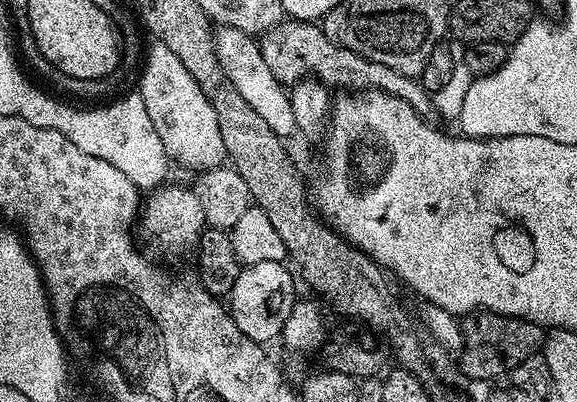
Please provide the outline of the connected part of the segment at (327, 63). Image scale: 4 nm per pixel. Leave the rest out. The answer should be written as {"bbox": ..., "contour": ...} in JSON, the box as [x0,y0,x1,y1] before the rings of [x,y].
{"bbox":[257,18,432,113],"contour":[[[288,18],[286,21],[271,27],[258,36],[257,42],[261,49],[261,57],[265,65],[269,65],[270,71],[277,82],[284,85],[294,85],[307,75],[310,71],[316,71],[318,78],[324,84],[331,83],[355,83],[351,85],[362,85],[367,89],[378,89],[388,91],[403,99],[415,111],[427,113],[432,110],[432,96],[424,91],[422,82],[418,78],[410,79],[385,65],[377,65],[325,37],[322,26],[311,21]]]}

